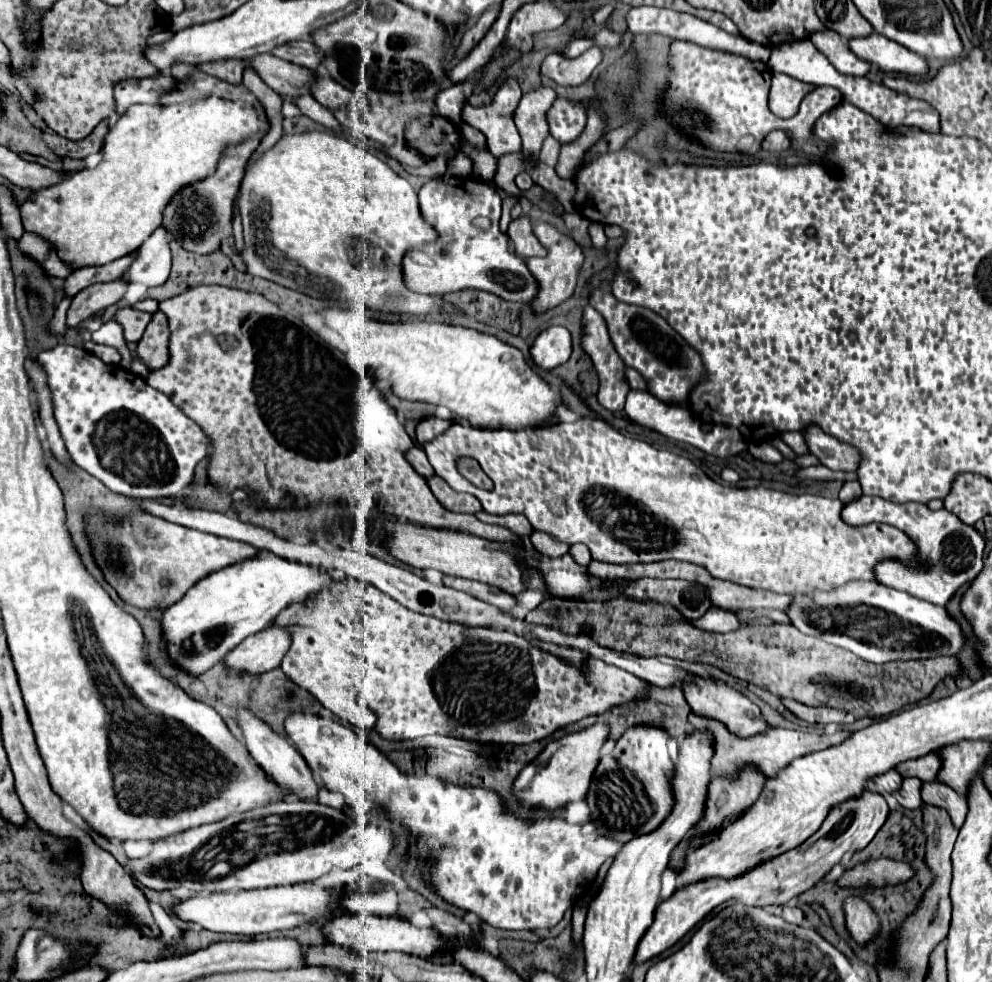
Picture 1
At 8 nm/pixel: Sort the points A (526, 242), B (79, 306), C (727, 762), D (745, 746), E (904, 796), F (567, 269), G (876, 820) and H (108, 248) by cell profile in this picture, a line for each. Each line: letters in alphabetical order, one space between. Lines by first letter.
A
B
C D
E
F
G
H

